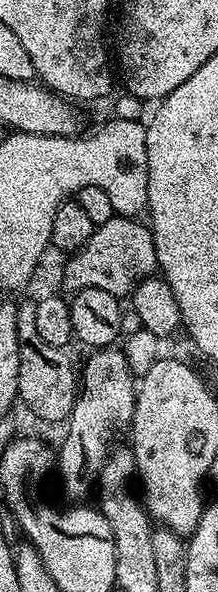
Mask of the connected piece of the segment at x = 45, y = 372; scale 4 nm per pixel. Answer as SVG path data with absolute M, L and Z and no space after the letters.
M28 299L23 305L17 306L16 331L18 332L18 355L20 363L18 367L18 396L21 404L26 404L36 416L42 421L65 422L74 410L74 399L76 396L76 369L70 366L70 361L63 350L44 343L44 338L36 335L36 327L40 324L40 314L36 311L34 301Z

